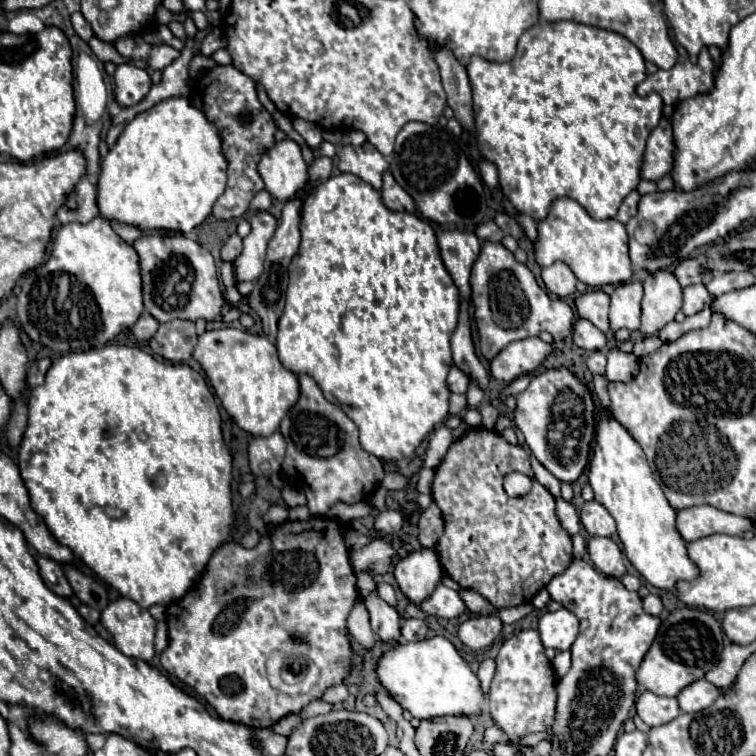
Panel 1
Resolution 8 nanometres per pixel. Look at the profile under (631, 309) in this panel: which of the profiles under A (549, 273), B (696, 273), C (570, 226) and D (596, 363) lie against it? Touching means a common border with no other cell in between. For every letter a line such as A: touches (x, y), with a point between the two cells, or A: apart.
A: apart
B: apart
C: touches (625, 282)
D: apart

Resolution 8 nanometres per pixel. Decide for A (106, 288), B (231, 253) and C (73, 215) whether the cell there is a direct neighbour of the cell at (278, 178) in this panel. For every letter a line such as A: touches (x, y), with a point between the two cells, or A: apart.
A: apart
B: apart
C: apart

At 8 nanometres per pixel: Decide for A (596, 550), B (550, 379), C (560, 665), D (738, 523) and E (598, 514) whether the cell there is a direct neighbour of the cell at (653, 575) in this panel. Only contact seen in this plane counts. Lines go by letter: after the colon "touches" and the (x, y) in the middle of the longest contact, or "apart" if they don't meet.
A: touches (622, 552)
B: touches (595, 439)
C: apart
D: touches (677, 529)
E: touches (608, 512)

